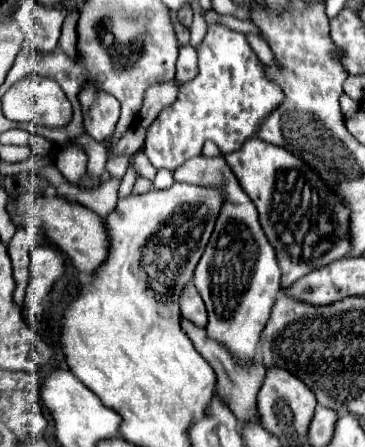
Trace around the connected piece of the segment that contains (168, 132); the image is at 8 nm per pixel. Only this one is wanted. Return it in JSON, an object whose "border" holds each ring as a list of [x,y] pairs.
{"border":[[[212,24],[196,52],[200,64],[198,76],[180,86],[176,102],[164,108],[146,130],[142,152],[154,168],[174,172],[188,158],[198,156],[206,140],[212,140],[224,154],[238,150],[284,98],[282,90],[266,80],[264,64],[256,58],[244,34]]]}

